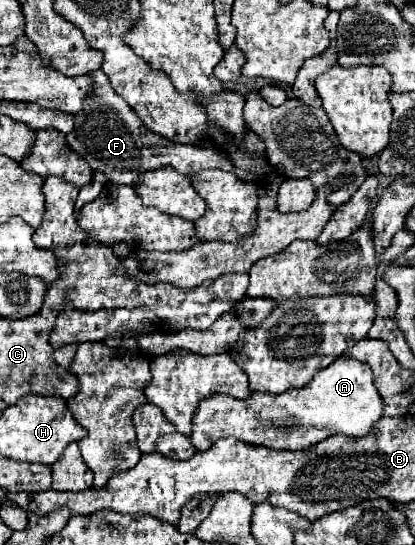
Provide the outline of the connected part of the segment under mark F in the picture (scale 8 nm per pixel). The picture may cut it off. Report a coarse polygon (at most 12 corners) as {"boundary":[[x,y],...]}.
{"boundary":[[109,85],[93,93],[67,145],[109,183],[173,167],[233,171],[211,147],[179,145],[145,129]]}

